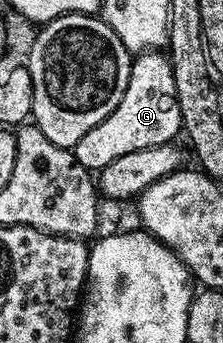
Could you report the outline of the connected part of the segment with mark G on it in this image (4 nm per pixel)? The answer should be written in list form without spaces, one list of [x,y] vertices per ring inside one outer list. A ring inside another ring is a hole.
[[[146,51],[133,57],[131,75],[127,79],[127,91],[119,99],[119,107],[103,119],[79,143],[73,146],[73,158],[90,171],[107,167],[119,155],[130,151],[143,151],[143,147],[167,145],[174,140],[176,133],[182,132],[179,115],[179,99],[175,95],[175,75],[171,71],[168,56],[161,51]]]

